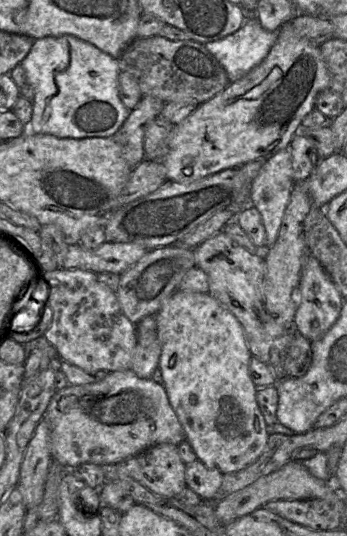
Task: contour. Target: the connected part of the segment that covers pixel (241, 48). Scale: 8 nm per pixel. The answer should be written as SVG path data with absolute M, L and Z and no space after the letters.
M250 16L233 34L204 46L222 65L232 83L257 67L277 39L278 31L263 29L256 17Z

